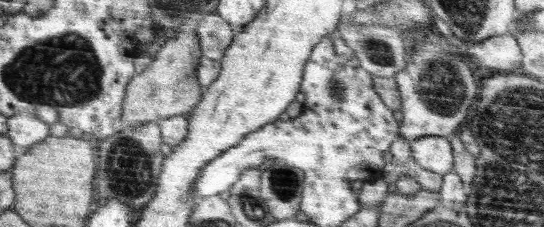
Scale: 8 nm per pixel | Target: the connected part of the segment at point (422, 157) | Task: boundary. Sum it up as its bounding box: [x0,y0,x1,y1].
[410,136,454,176]

